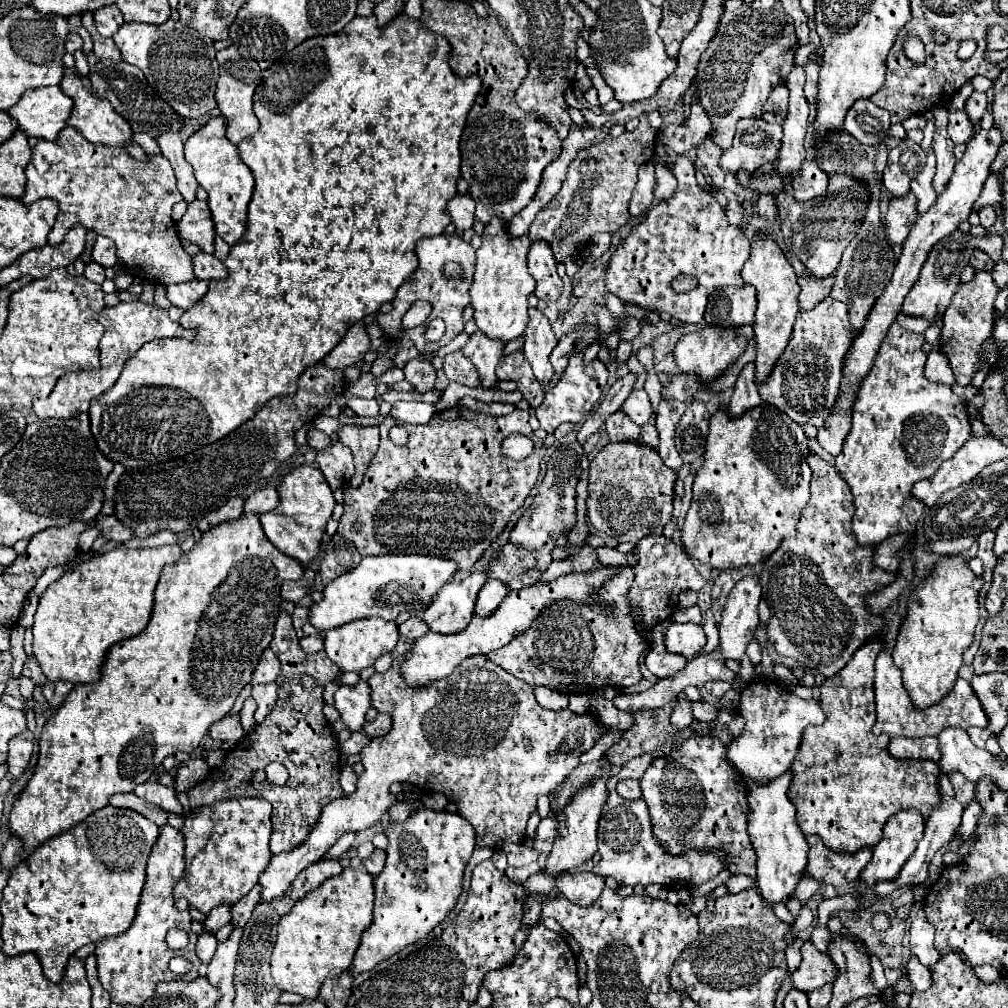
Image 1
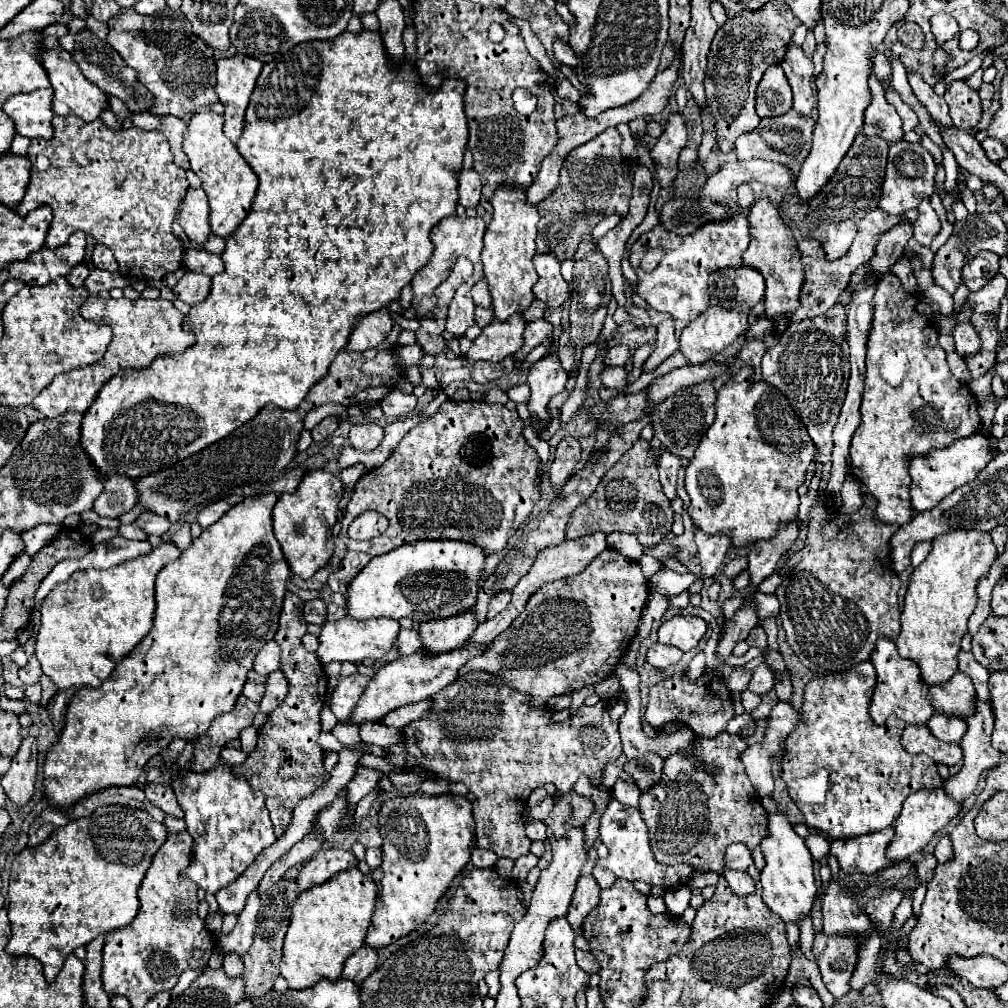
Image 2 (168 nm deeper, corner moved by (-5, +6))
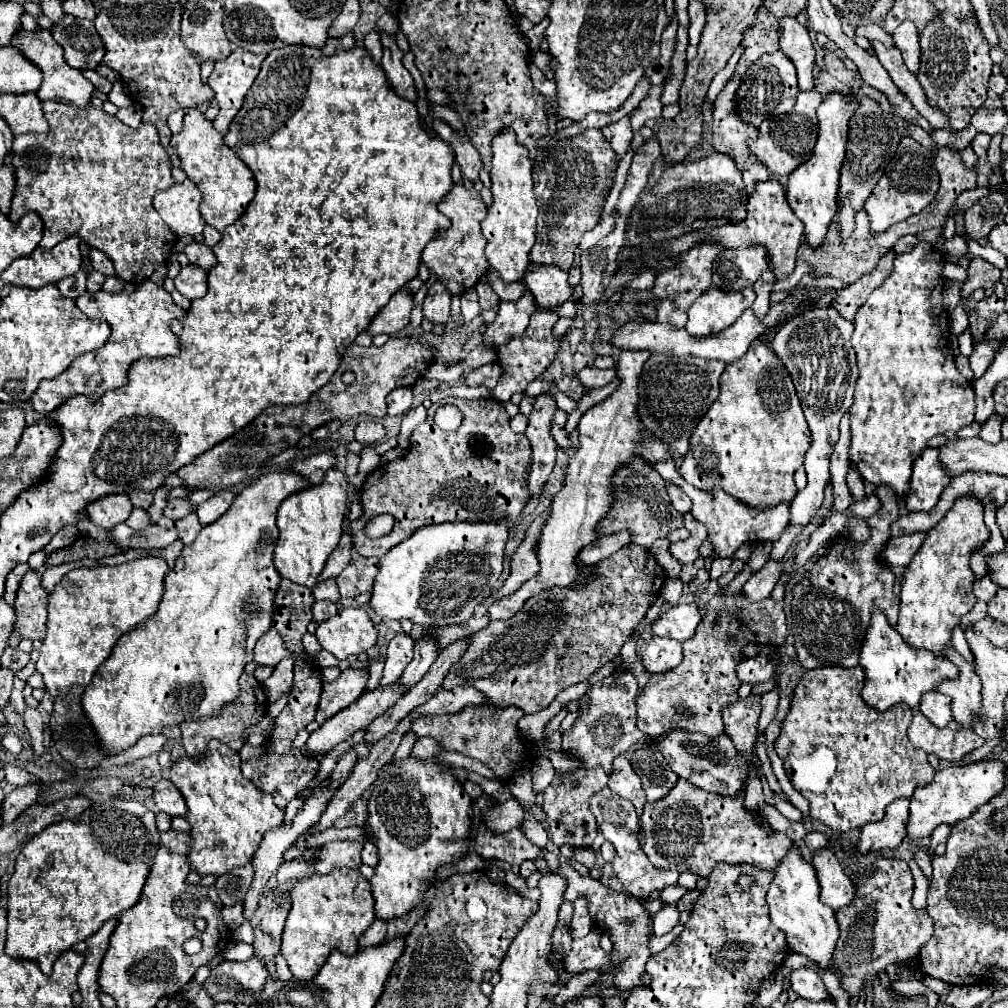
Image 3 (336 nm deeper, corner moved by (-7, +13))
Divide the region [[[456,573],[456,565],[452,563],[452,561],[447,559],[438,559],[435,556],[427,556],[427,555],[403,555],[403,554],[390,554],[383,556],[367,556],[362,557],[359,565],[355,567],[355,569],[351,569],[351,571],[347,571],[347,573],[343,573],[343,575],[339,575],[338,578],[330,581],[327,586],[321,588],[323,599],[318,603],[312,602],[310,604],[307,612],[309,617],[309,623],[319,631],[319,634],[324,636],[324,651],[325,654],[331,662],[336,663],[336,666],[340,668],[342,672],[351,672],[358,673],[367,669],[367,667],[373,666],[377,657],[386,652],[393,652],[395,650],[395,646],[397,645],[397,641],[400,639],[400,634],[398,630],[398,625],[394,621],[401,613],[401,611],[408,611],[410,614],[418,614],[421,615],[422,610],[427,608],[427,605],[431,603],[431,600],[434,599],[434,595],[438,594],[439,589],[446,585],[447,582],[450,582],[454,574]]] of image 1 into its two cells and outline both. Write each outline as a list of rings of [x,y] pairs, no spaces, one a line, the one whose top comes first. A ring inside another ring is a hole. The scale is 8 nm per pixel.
[[[390,554],[362,557],[355,569],[339,575],[321,588],[323,599],[318,603],[312,602],[307,610],[309,623],[323,635],[330,629],[367,617],[393,621],[401,611],[421,615],[455,573],[455,563],[435,556]]]
[[[367,617],[345,623],[342,627],[330,629],[324,636],[324,651],[331,662],[336,663],[342,672],[358,673],[373,666],[377,657],[386,652],[393,652],[400,639],[397,623],[379,617]]]

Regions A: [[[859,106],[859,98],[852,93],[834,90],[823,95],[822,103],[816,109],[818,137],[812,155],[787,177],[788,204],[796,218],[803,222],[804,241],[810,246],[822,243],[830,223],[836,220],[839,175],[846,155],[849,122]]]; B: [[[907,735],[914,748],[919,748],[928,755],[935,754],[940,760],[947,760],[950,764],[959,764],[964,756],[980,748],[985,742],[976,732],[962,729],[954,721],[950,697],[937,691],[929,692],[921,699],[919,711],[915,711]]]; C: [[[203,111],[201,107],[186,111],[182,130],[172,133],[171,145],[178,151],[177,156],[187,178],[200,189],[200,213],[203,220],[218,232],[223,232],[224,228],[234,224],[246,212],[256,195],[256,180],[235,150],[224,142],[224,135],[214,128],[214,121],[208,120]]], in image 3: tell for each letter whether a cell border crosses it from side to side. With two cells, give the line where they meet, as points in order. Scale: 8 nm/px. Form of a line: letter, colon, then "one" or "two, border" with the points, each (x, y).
A: one
B: two, border (919, 711), (938, 727), (944, 727), (953, 721)
C: one

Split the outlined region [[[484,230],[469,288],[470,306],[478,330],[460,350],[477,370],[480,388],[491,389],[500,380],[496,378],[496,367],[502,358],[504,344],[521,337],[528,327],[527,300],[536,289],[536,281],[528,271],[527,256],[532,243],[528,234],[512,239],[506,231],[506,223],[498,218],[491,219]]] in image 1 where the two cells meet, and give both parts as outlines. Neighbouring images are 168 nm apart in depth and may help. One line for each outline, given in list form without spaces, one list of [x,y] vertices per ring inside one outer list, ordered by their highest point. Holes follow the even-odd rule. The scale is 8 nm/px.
[[[498,218],[491,219],[484,230],[483,244],[476,251],[473,281],[469,288],[470,306],[478,330],[505,344],[521,337],[529,324],[527,300],[536,289],[536,281],[527,265],[532,240],[528,234],[512,239],[506,231],[506,223]]]
[[[481,330],[475,331],[461,348],[462,356],[467,360],[480,377],[480,388],[491,389],[495,387],[499,378],[496,378],[496,367],[502,358],[504,344],[498,340],[488,338]]]

